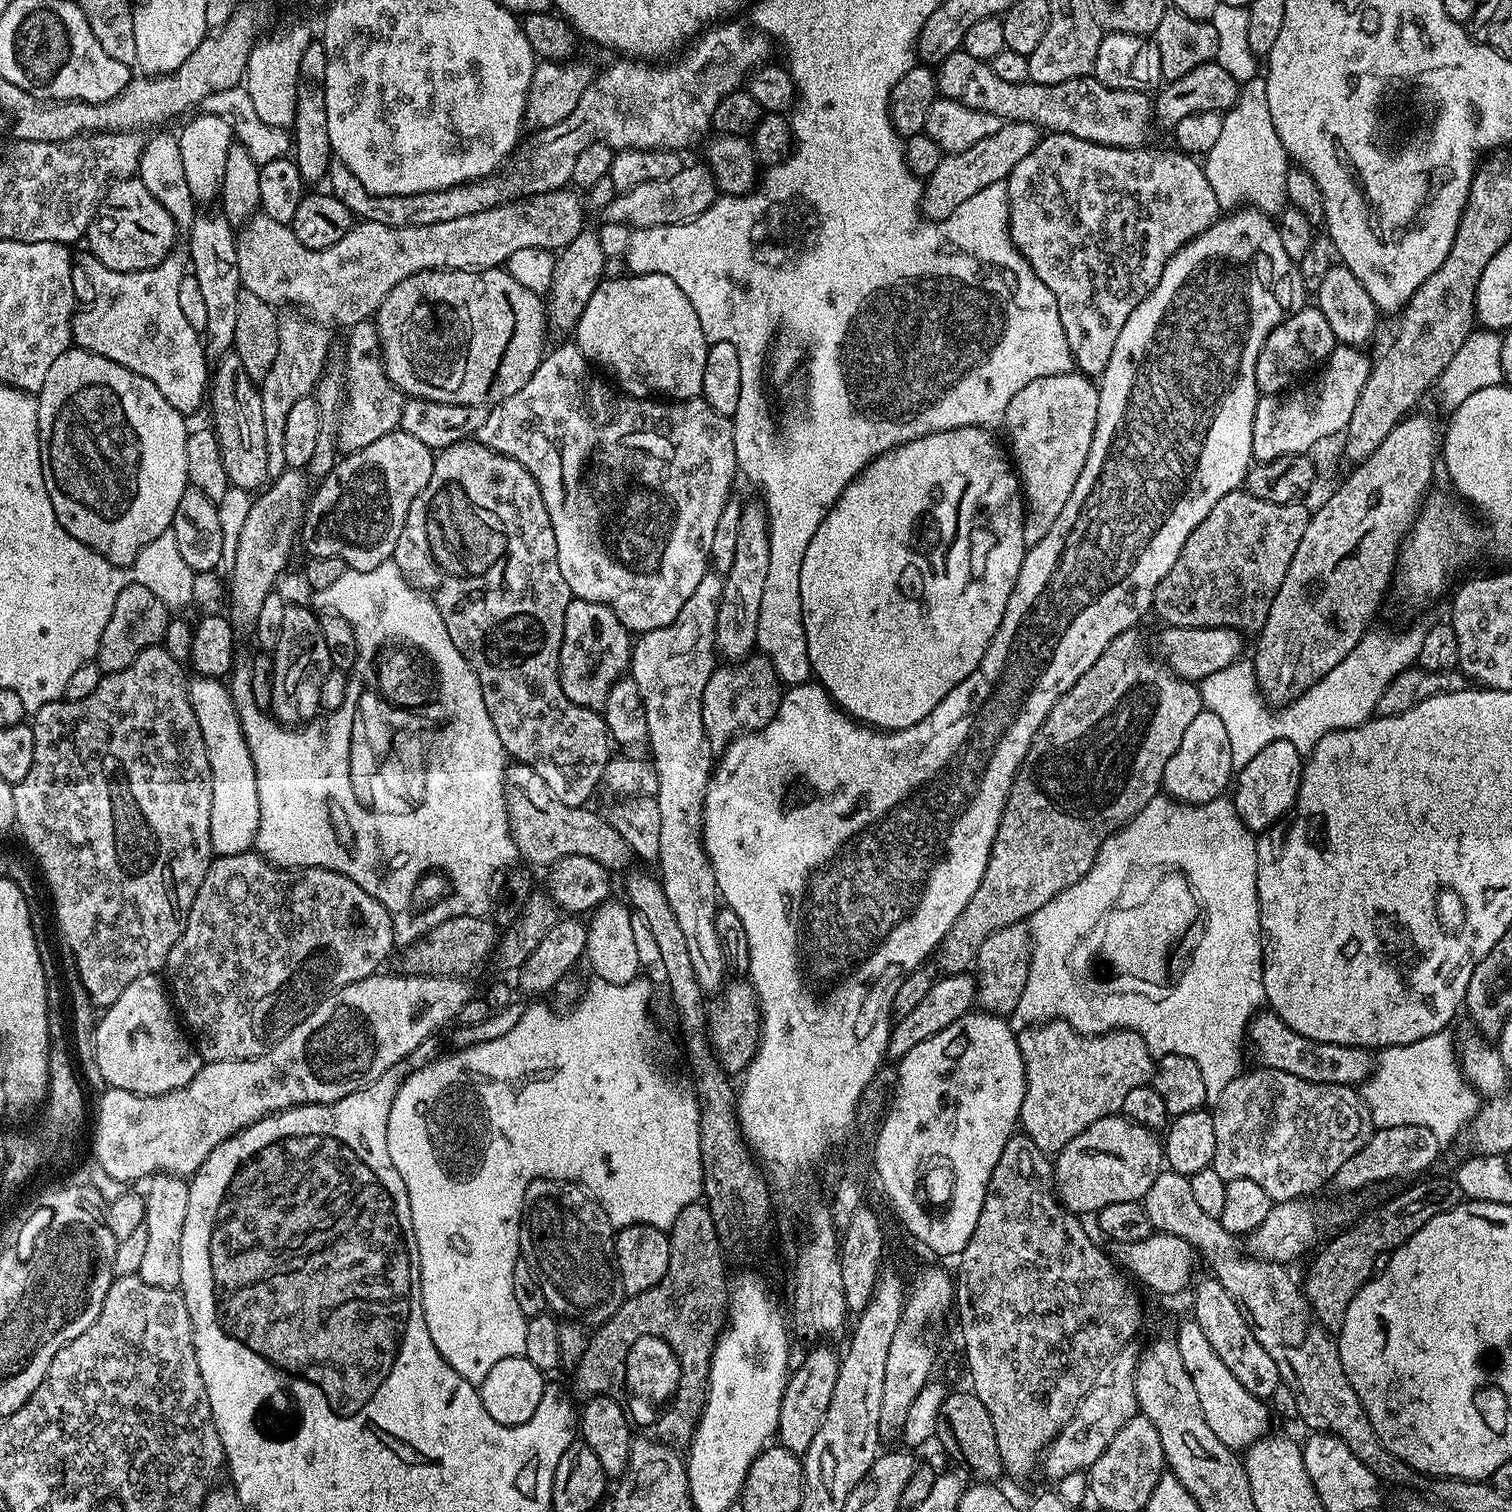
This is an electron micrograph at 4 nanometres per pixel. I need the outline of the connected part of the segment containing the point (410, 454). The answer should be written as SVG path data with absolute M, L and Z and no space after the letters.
M399 430L378 438L378 442L370 442L370 446L362 446L362 450L337 459L334 470L330 470L330 474L319 481L320 489L311 493L299 526L298 540L300 544L304 543L307 555L340 558L348 568L359 572L374 570L374 566L382 566L382 562L391 560L414 498L418 498L426 482L430 482L433 459L433 449Z

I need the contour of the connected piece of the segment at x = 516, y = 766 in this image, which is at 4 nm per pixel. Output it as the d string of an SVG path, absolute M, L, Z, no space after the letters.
M519 762L509 763L504 774L504 798L512 841L516 844L517 853L529 860L529 865L551 866L567 856L585 856L594 858L594 862L613 873L623 873L629 867L627 864L633 863L631 846L607 818L591 812L588 806L562 806L562 802L550 794L550 786L546 786L546 782L542 782L542 778L538 778L530 766Z

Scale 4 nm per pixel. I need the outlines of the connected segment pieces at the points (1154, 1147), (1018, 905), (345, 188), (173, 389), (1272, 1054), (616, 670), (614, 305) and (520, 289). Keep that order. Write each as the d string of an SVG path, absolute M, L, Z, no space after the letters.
M1123 1114L1103 1116L1055 1153L1056 1195L1077 1214L1095 1214L1114 1202L1143 1201L1165 1164L1161 1137L1153 1129L1134 1124Z
M1132 630L1118 634L1118 638L1114 638L1114 642L1110 642L1110 646L1106 646L1106 650L1102 650L1098 662L1094 662L1094 666L1090 666L1090 670L1086 670L1086 674L1082 674L1082 678L1078 678L1078 682L1074 682L1074 686L1070 686L1070 690L1066 690L1066 694L1062 694L1062 698L1058 698L1058 702L1042 722L1038 734L1034 734L1034 742L1030 742L1030 750L1026 750L1026 758L1016 772L1014 782L1010 786L1010 794L1004 807L1002 822L998 822L998 834L994 838L994 846L990 850L986 874L982 874L982 882L978 882L978 890L974 890L974 898L970 898L970 902L966 902L966 910L962 910L962 914L958 914L954 926L950 926L946 938L934 953L934 961L936 960L937 964L935 967L937 969L940 967L941 973L953 976L959 972L968 972L975 965L978 950L982 950L982 942L986 942L986 938L990 938L990 934L1011 924L1027 921L1029 916L1034 915L1042 906L1046 906L1046 902L1050 902L1050 898L1054 898L1062 890L1074 886L1074 882L1081 880L1090 870L1090 866L1094 866L1102 842L1106 842L1106 838L1110 838L1118 829L1129 824L1140 813L1142 806L1149 804L1161 791L1166 762L1170 762L1170 758L1174 758L1174 750L1178 750L1178 745L1182 743L1182 734L1186 734L1190 722L1194 722L1194 718L1198 718L1198 714L1202 711L1200 689L1193 681L1184 680L1175 675L1172 669L1159 659L1153 658L1151 655L1148 657L1144 653L1143 646L1140 645L1139 638L1135 636L1136 634Z
M720 22L701 32L683 53L685 56L669 68L660 68L664 66L656 62L617 59L620 60L617 64L610 65L601 76L599 73L593 79L567 118L562 118L558 126L535 133L536 141L528 156L522 157L513 168L505 167L483 180L460 184L456 188L379 196L366 190L366 186L362 186L344 164L336 162L329 167L326 177L327 183L332 183L330 191L348 207L357 221L390 227L430 226L431 223L449 222L497 208L513 198L555 192L557 188L565 187L574 174L578 154L594 142L602 142L614 150L637 148L680 152L692 148L709 135L707 132L712 128L712 115L718 102L722 102L726 94L737 91L746 77L771 57L768 55L774 49L773 41L759 28L747 23L728 23L732 22Z
M173 251L158 266L138 270L137 272L119 272L110 270L101 260L91 254L79 257L78 268L84 271L86 279L92 283L96 297L89 308L81 307L72 318L72 344L77 348L84 348L88 352L98 354L102 358L110 358L110 362L118 362L118 366L126 366L126 370L134 370L134 374L142 374L186 418L203 405L206 393L210 388L210 361L204 352L204 341L201 333L186 322L178 302L178 285L186 275L186 256L183 251Z
M1261 1010L1253 1016L1252 1021L1248 1023L1246 1040L1250 1045L1251 1055L1252 1052L1256 1055L1257 1065L1286 1070L1286 1074L1294 1074L1315 1084L1360 1086L1371 1076L1374 1067L1374 1056L1369 1049L1311 1040L1290 1030L1290 1026L1286 1026L1286 1022L1282 1022L1282 1018L1278 1018L1278 1014L1271 1010Z
M573 598L566 606L562 646L560 647L560 681L566 698L570 698L570 702L583 708L603 709L614 682L621 679L629 671L632 663L633 643L634 640L628 628L622 626L622 622L614 614L612 608L607 608L605 604L598 602Z
M627 274L617 280L602 279L582 310L575 334L574 342L580 353L597 369L605 368L621 393L637 398L663 398L668 402L695 400L700 396L709 342L706 334L702 334L702 322L698 322L698 313L690 306L690 298L666 274Z
M503 267L479 270L434 268L394 286L374 315L384 373L405 397L447 404L491 406L518 394L546 355L546 304Z

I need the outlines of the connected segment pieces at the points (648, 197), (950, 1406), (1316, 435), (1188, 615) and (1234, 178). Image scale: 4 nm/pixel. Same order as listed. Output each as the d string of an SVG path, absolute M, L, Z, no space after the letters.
M682 166L678 174L674 174L674 178L642 182L642 186L634 186L634 190L617 194L603 209L602 216L607 222L626 224L632 230L681 224L705 212L714 203L717 195L716 179L707 167Z
M965 1390L965 1392L952 1392L949 1391L947 1395L944 1397L944 1401L942 1402L942 1410L940 1411L940 1417L938 1418L938 1426L936 1427L936 1435L935 1439L937 1441L940 1440L940 1444L945 1448L946 1451L949 1452L950 1455L953 1456L956 1460L961 1460L962 1463L965 1464L966 1467L969 1468L970 1471L973 1472L975 1479L980 1482L992 1482L997 1478L996 1475L1001 1475L1002 1469L1000 1466L1000 1455L998 1454L998 1438L994 1438L994 1422L990 1422L990 1410L986 1410L986 1406L982 1406L982 1402L976 1396L975 1392L971 1390Z
M1338 346L1329 354L1320 377L1316 380L1316 393L1308 400L1308 392L1296 386L1281 396L1261 395L1254 410L1252 427L1252 459L1259 462L1279 456L1308 454L1315 444L1328 440L1347 429L1350 414L1358 406L1358 394L1370 378L1373 361L1364 357L1363 351L1347 346Z
M1247 490L1218 498L1214 510L1186 538L1186 546L1182 546L1174 566L1170 566L1170 574L1158 582L1152 599L1154 612L1164 619L1165 625L1173 628L1235 628L1244 634L1258 634L1270 614L1270 602L1274 602L1274 594L1278 594L1278 586L1282 586L1282 578L1290 570L1294 550L1302 542L1310 515L1306 505L1304 502L1262 502L1262 498L1254 498Z
M1257 74L1242 84L1240 97L1236 105L1223 113L1222 131L1214 146L1203 157L1202 167L1206 182L1214 189L1214 198L1218 198L1221 209L1236 210L1241 206L1251 206L1267 214L1279 214L1288 204L1286 194L1286 174L1290 167L1290 157L1274 130L1274 118L1270 118L1270 102L1266 102L1266 82L1264 76Z

